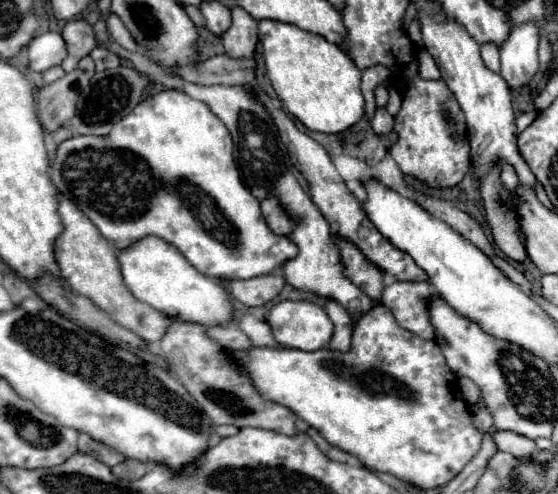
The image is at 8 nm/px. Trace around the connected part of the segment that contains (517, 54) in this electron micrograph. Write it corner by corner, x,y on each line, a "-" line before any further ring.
535,22
515,24
501,44
501,76
511,90
525,86
539,70
539,28

